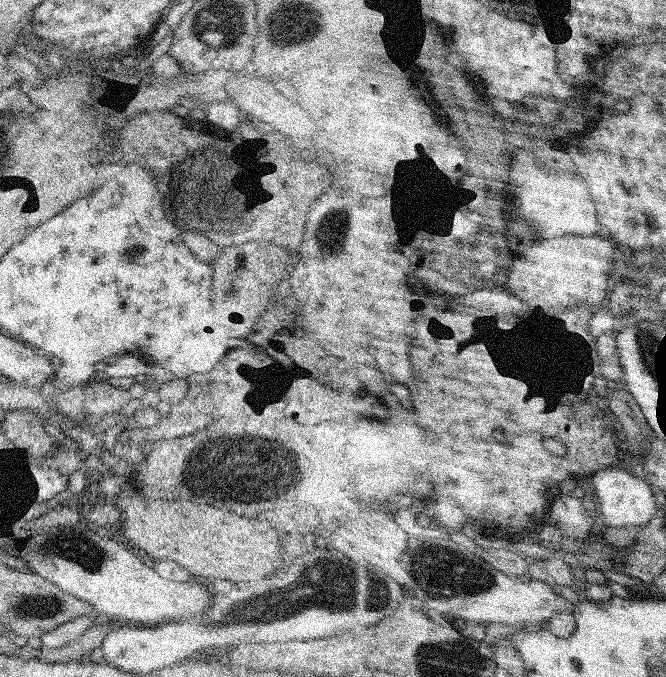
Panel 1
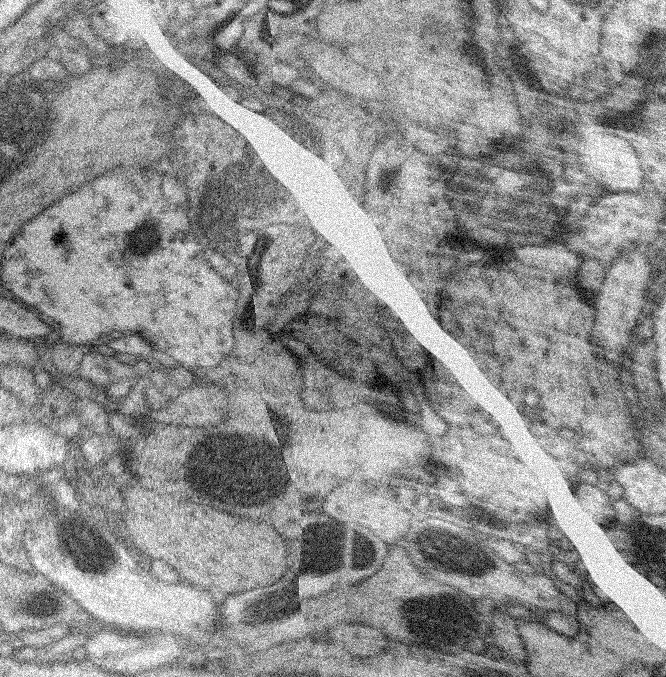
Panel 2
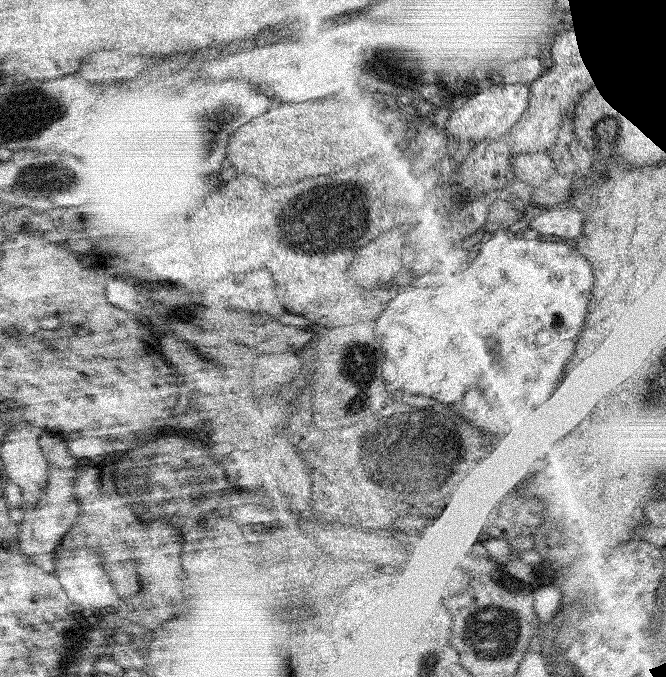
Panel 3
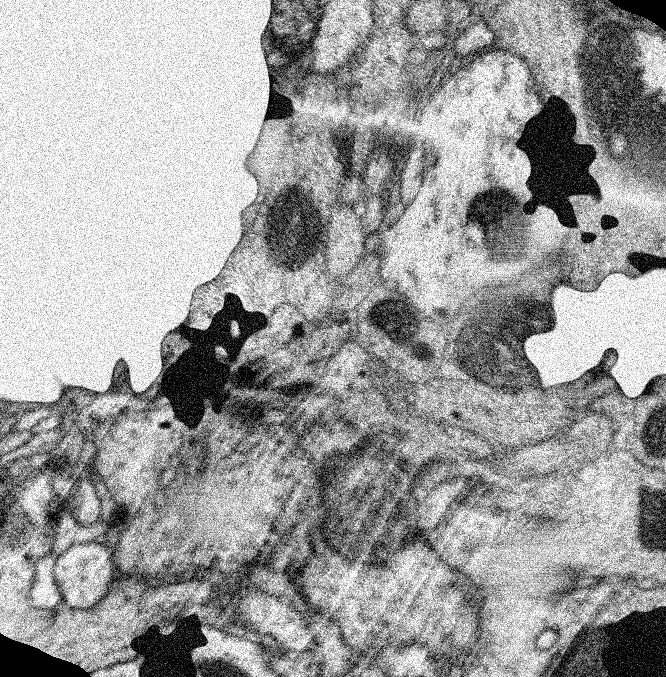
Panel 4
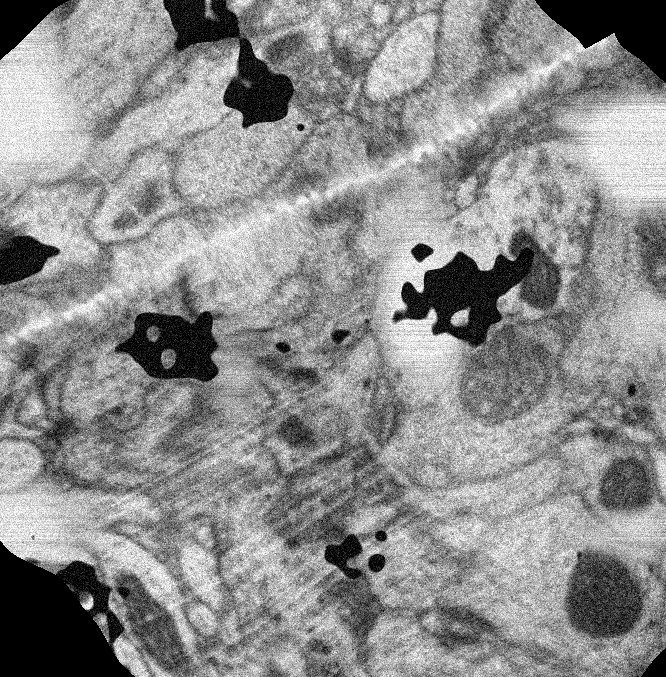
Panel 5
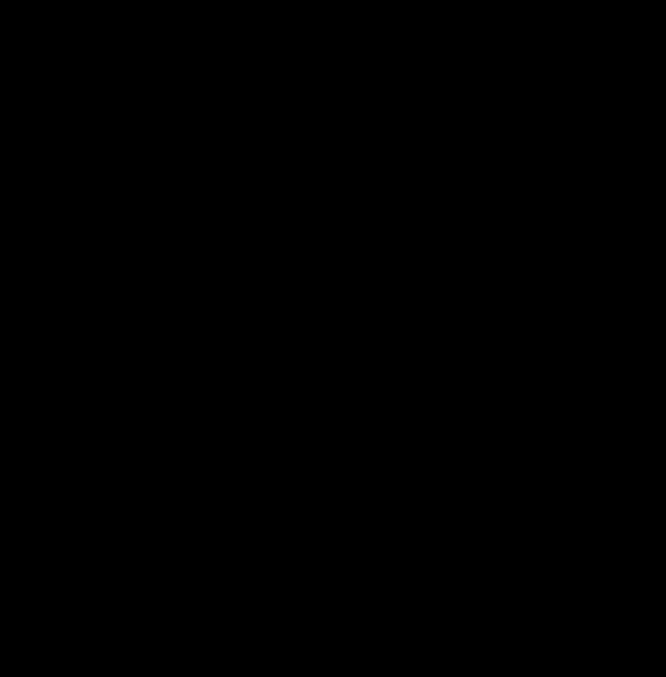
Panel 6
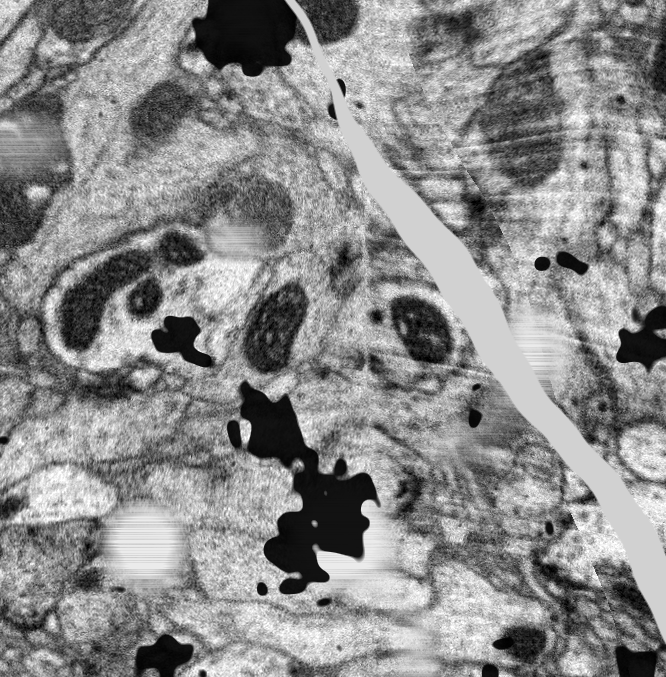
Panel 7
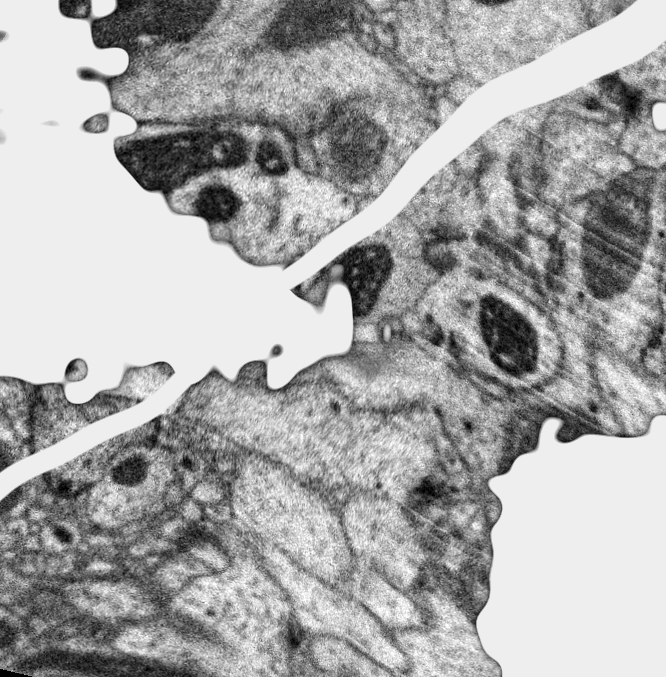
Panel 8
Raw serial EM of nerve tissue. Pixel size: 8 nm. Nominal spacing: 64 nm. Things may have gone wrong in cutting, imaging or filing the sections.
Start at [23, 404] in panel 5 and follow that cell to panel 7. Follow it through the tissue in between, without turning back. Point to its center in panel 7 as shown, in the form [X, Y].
[577, 489]

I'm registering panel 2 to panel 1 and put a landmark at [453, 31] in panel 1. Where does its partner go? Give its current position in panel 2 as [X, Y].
[509, 2]

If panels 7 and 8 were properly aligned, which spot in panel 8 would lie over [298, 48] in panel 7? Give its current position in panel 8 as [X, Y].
[463, 4]

